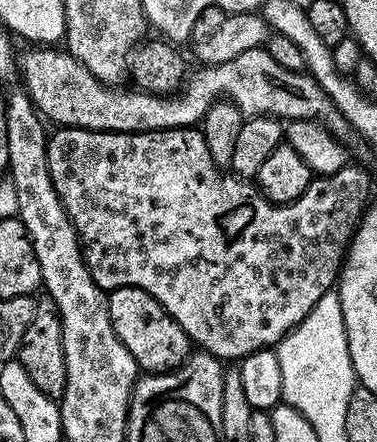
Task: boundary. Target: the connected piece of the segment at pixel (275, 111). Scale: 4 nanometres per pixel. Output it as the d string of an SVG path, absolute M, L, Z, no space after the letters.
M27 48L23 55L18 55L17 61L23 89L31 97L36 110L48 123L56 122L54 125L59 128L75 126L78 130L104 130L113 134L195 128L215 102L228 98L247 118L266 116L293 122L314 120L340 140L349 134L346 120L315 79L306 72L281 68L265 48L241 52L241 56L233 56L233 60L216 66L200 65L199 70L192 69L186 75L178 92L166 97L136 92L131 88L119 90L123 88L104 84L73 55L59 48Z

